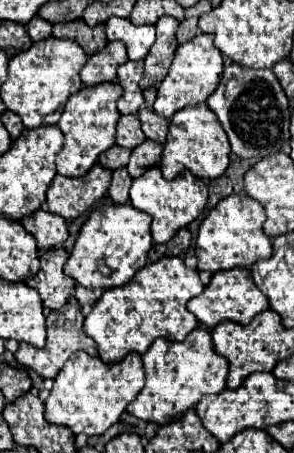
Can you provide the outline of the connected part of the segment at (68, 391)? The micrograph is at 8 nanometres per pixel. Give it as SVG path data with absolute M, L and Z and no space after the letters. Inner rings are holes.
M84 351L72 353L62 371L54 379L50 397L46 399L46 421L66 425L74 435L102 435L126 411L128 403L136 399L144 387L144 367L140 353L128 353L120 363L104 363Z

